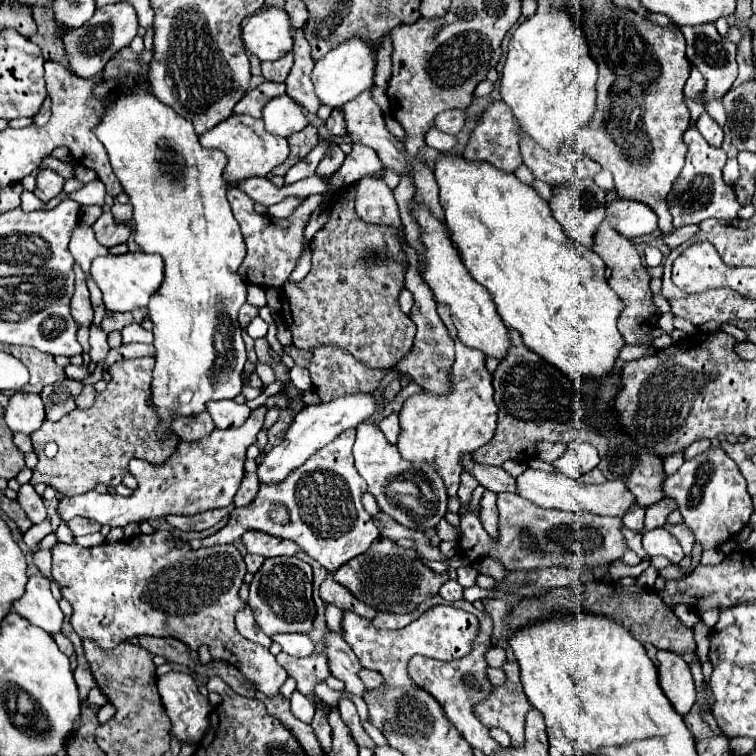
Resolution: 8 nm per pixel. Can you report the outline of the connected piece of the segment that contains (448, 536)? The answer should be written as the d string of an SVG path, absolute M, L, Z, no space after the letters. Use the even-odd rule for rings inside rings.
M445 518L441 519L436 527L437 535L441 541L457 540L458 533L453 525L451 525Z

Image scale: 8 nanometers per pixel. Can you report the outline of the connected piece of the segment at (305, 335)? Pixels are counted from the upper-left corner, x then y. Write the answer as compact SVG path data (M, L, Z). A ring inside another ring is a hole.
M355 186L333 192L333 206L329 208L327 224L311 238L311 272L297 284L281 288L281 318L293 332L293 344L313 348L317 344L335 344L349 350L355 358L373 368L393 368L413 346L415 324L403 320L399 308L399 294L405 288L405 272L409 268L399 232L391 226L375 226L363 222L355 212Z

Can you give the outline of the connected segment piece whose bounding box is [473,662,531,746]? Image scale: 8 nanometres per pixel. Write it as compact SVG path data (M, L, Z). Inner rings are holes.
M505 662L505 684L495 686L491 694L473 706L473 712L485 726L497 726L511 736L511 744L523 746L525 714L531 710L529 700L519 682L517 662Z

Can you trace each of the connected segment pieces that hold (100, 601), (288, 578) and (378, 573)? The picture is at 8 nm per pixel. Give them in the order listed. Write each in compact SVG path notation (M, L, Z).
M155 530L153 534L139 534L129 540L119 540L113 544L99 544L93 548L83 548L77 544L57 542L51 548L53 558L53 578L57 580L63 598L73 606L71 626L81 638L95 640L101 648L117 646L123 640L149 634L149 636L169 636L187 644L191 650L199 646L209 646L213 660L227 662L235 666L245 680L255 684L265 696L279 692L281 684L287 680L287 672L276 662L275 656L247 638L243 638L235 628L235 614L245 606L239 598L239 588L245 576L245 562L233 544L211 546L191 550L191 544L177 538L167 530Z
M297 556L267 558L249 586L249 606L253 610L255 622L267 636L281 632L309 632L315 620L311 566Z
M377 538L365 554L349 560L335 572L335 582L345 586L357 600L379 610L379 612L395 612L407 614L413 612L421 602L433 598L443 582L449 580L447 574L435 574L429 566L421 562L421 556L415 548L401 548L389 538Z

